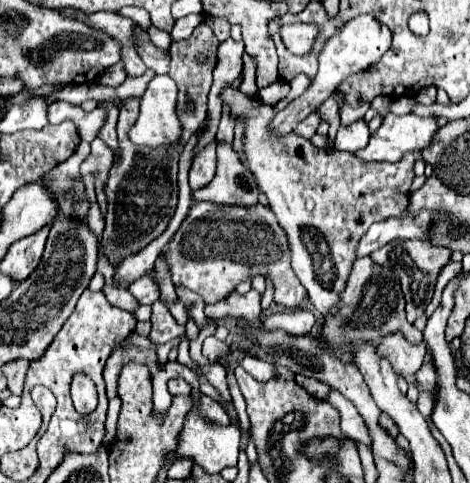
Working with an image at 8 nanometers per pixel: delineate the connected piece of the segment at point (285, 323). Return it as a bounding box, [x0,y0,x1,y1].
[265,309,315,335]

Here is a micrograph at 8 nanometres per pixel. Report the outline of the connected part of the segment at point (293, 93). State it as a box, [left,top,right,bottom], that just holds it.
[287,75,309,101]

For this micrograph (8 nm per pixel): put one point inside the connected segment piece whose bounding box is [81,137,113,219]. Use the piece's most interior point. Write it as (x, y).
(99, 162)

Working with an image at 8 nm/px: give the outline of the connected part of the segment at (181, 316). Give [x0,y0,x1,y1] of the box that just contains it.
[167,301,187,325]

